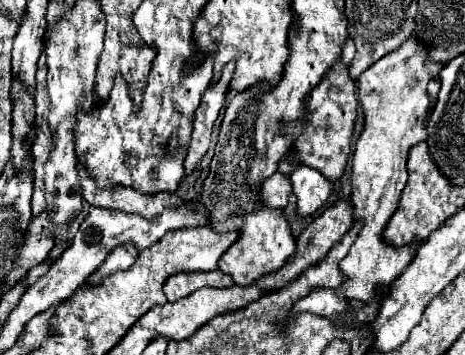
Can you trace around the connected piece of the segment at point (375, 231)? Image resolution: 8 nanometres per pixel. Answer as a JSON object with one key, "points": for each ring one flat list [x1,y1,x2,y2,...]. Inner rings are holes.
{"points":[[411,36,407,38,395,52,377,60,367,72,363,72,357,80,359,86,359,102,365,114,363,132,355,144,353,152,353,170,351,170,351,204,353,204,353,220,363,220,363,228,357,234,349,254,341,260,341,272,347,280,335,290,319,290,311,288,307,296,293,304,289,316,295,318,303,312,311,312,323,316,333,322,333,314,337,324,347,328,361,328,371,324,379,314,381,294,377,288,389,286,401,272,411,264,417,248,423,240,417,240,413,246,391,246,383,240,383,228,387,220,391,220,397,204,399,192,407,184,407,152,411,146,419,144,427,138,427,118,431,116,431,98,427,96,427,82,439,80,439,72,443,64,429,60,427,46],[349,300,361,300,365,306,353,308]]}

